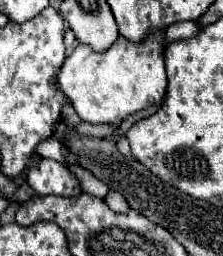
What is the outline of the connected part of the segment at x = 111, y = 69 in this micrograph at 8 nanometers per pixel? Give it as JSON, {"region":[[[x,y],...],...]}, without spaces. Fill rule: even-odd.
{"region":[[[152,31],[142,41],[128,41],[124,35],[108,51],[94,51],[88,45],[78,45],[64,61],[58,73],[62,93],[72,101],[78,117],[88,123],[116,123],[130,113],[158,103],[166,95],[164,67],[164,31]]]}

